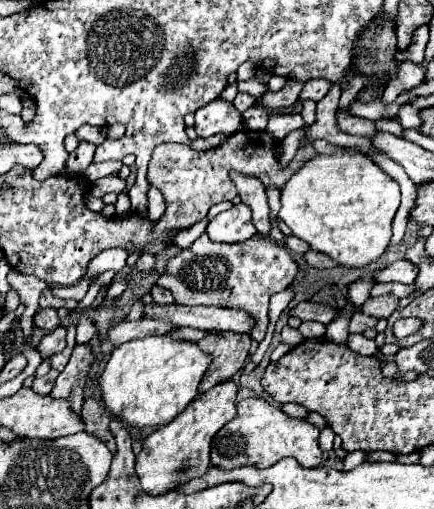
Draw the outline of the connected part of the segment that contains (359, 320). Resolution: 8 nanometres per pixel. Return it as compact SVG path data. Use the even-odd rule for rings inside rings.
M358 311L358 313L352 315L350 325L348 325L348 331L350 331L350 333L362 333L362 331L366 331L366 329L370 329L370 327L376 327L376 321L378 321L376 317L368 317L366 313Z

